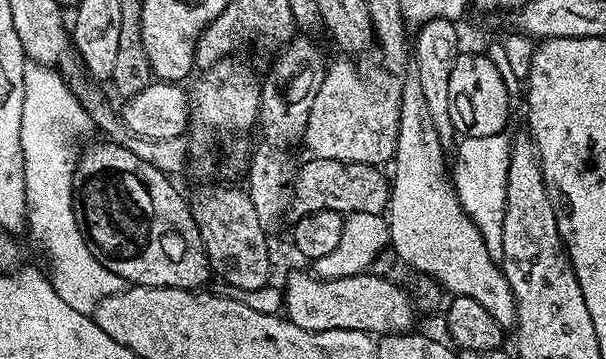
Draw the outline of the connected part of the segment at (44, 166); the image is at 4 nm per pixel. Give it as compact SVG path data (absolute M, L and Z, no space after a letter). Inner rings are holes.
M29 63L24 69L24 89L26 98L22 98L22 162L24 163L24 177L26 178L26 210L30 217L30 232L40 243L40 248L49 256L47 271L58 298L70 306L70 310L95 313L98 302L102 298L110 298L110 294L123 292L126 281L118 278L114 270L106 270L98 258L90 250L86 238L76 221L74 214L74 198L72 197L72 183L76 173L78 148L72 143L76 136L83 134L90 128L87 112L80 104L80 97L75 91L68 89L68 84L59 76L61 73L55 67L47 64Z

